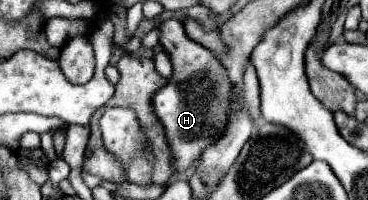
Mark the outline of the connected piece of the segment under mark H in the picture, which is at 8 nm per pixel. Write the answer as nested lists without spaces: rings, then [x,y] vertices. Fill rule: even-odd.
[[[165,19],[157,25],[157,29],[159,43],[171,55],[173,77],[153,97],[153,107],[155,115],[165,127],[167,141],[173,149],[175,167],[177,171],[185,171],[203,153],[203,149],[221,135],[227,123],[227,113],[233,109],[231,85],[225,79],[223,67],[217,61],[217,57],[203,45],[191,41],[185,35],[181,21]]]

